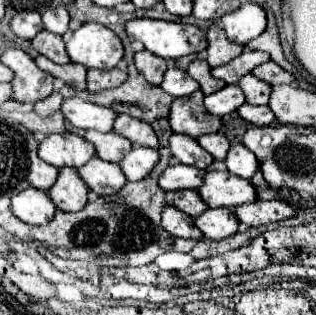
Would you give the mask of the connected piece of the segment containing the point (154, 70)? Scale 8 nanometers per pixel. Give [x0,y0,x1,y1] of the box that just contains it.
[135,50,167,86]

